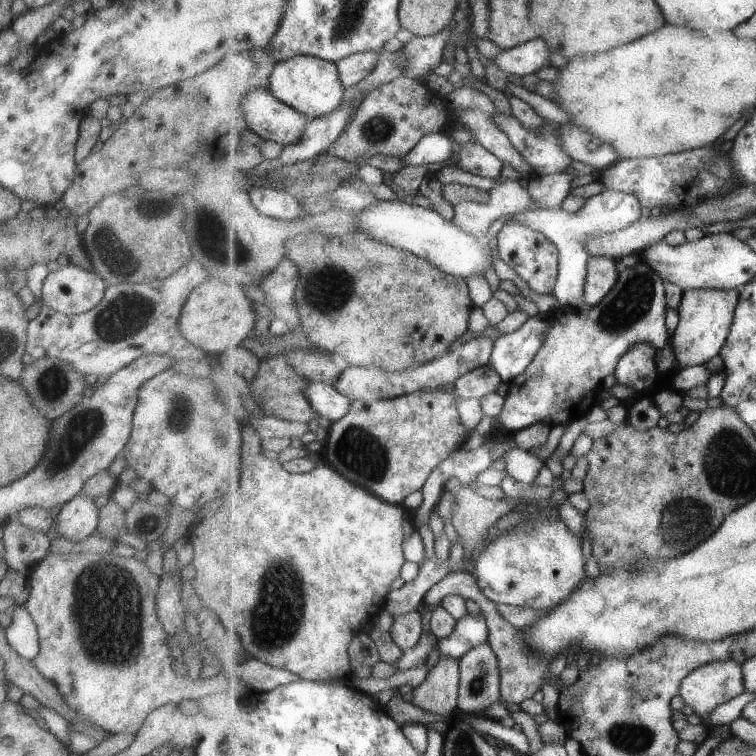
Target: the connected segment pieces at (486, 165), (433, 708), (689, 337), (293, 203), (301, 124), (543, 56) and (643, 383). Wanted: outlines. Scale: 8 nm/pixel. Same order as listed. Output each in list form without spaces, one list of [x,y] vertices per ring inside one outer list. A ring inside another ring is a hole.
[[[470,140],[466,143],[453,143],[453,154],[449,164],[453,168],[460,168],[477,176],[485,178],[497,178],[505,164],[500,158],[497,158],[493,152],[487,150],[477,140]]]
[[[441,655],[426,681],[412,692],[412,703],[441,716],[454,716],[460,693],[460,661]]]
[[[687,289],[678,308],[679,323],[671,336],[672,349],[678,363],[685,367],[702,365],[719,355],[726,345],[738,308],[740,290],[734,289]]]
[[[261,187],[251,191],[250,197],[253,206],[264,215],[286,221],[307,216],[300,200],[285,190]]]
[[[270,88],[249,91],[243,112],[252,138],[273,140],[286,147],[297,144],[311,122],[304,112],[279,100]]]
[[[539,36],[518,47],[504,50],[494,58],[494,62],[509,75],[525,76],[536,68],[553,63],[554,55],[548,42]]]
[[[647,343],[634,344],[619,361],[615,376],[619,384],[630,386],[634,392],[653,394],[660,383],[656,363],[658,348]]]

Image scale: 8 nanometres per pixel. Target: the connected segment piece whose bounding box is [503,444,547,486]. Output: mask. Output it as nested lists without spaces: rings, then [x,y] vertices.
[[[517,444],[503,456],[507,461],[506,472],[509,476],[521,484],[530,484],[531,486],[536,486],[534,480],[543,466],[547,464],[545,460],[540,460],[535,454],[531,454],[529,450],[521,448]]]

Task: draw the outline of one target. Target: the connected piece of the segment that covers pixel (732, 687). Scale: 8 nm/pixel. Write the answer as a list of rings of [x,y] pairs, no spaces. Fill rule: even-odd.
[[[733,660],[713,661],[687,675],[680,696],[700,717],[708,717],[718,706],[746,691],[743,663]]]

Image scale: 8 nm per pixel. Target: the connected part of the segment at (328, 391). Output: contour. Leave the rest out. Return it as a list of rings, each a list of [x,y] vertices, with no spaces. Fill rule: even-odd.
[[[311,380],[309,382],[306,395],[320,416],[334,423],[350,412],[353,400],[337,391],[332,384]]]

